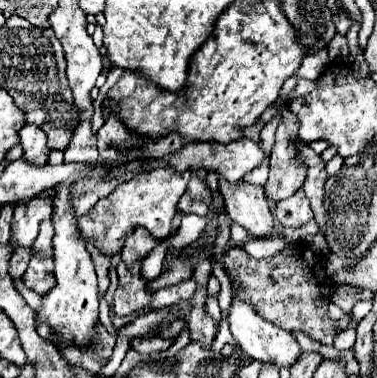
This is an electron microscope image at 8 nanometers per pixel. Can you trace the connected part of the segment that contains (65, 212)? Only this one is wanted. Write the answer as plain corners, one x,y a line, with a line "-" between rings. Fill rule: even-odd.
63,182
57,186
59,196
55,198
55,278
57,286
43,296
43,306
37,312
37,318
45,324
51,324
51,328
59,326
59,336
63,340
73,340
79,346
85,346
89,340
95,338
95,324
99,320
99,298
97,298
97,274
93,260
79,236
77,228
77,216
71,210
69,202
69,188
71,182

